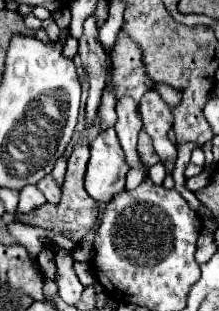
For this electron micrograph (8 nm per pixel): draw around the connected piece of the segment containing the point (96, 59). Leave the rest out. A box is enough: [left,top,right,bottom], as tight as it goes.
[79,17,109,125]

